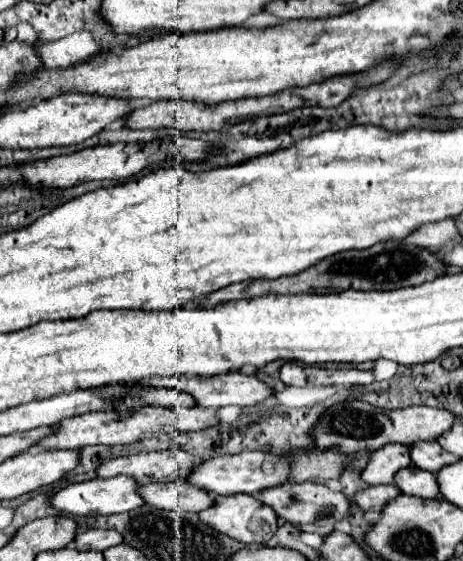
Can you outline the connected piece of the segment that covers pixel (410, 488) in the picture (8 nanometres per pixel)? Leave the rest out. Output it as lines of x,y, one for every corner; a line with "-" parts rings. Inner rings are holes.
406,467
404,471
396,473
396,485
406,495
416,495
422,499
442,499
438,481
432,473
420,471
418,467

